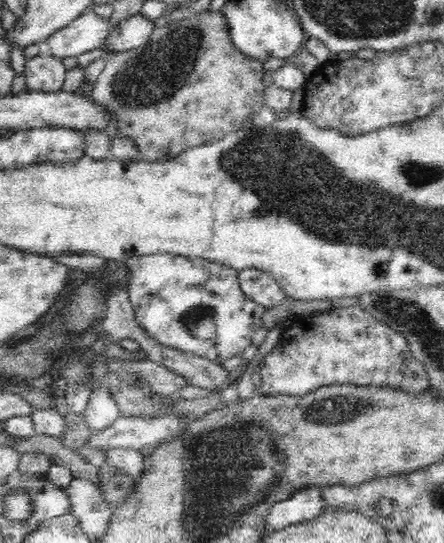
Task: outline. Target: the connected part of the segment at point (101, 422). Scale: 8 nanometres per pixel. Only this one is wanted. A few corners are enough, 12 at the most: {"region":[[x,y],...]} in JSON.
{"region":[[92,388],[83,415],[91,430],[111,426],[122,416],[110,388]]}

